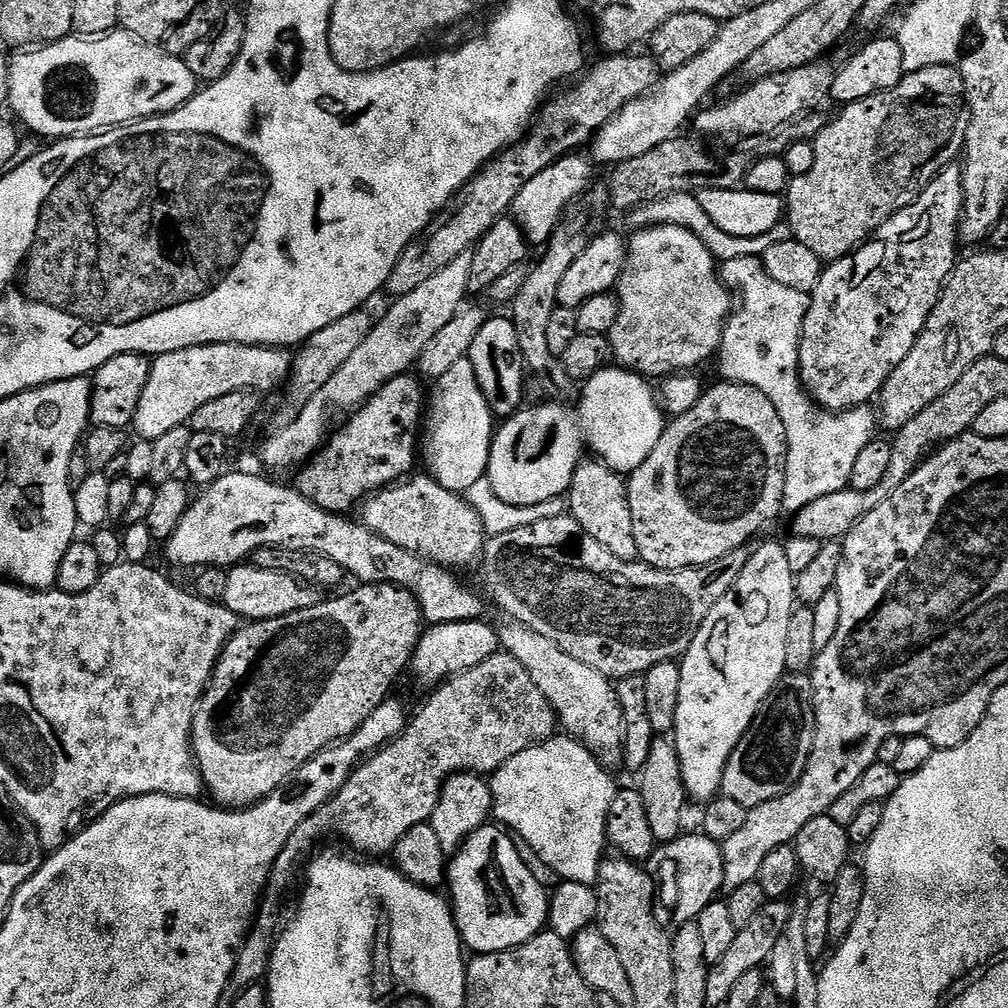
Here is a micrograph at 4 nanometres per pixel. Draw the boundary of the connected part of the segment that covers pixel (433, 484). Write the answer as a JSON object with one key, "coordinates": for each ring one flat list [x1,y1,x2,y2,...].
{"coordinates":[[427,474,413,475,373,492,362,505,362,523,382,538,449,570,468,568,481,559,486,543,482,518,461,493,446,490]]}

